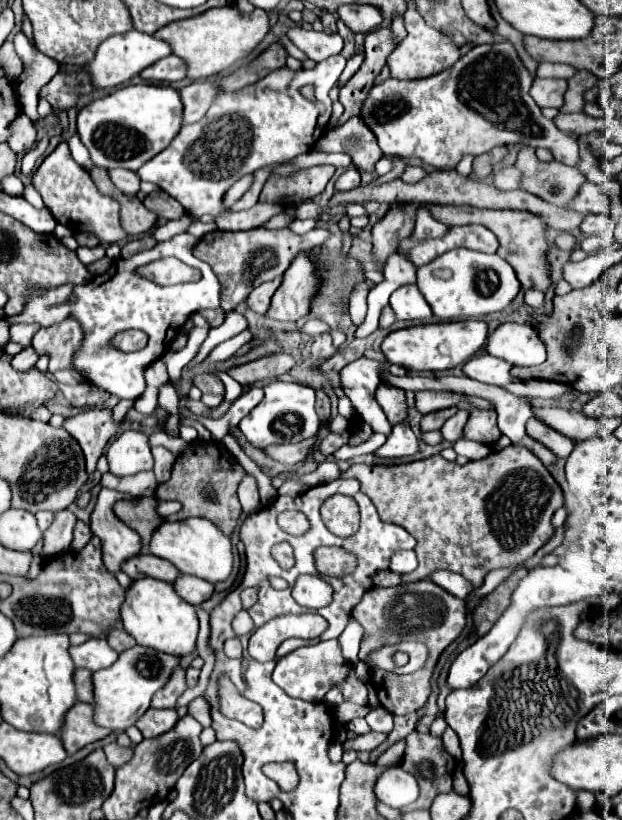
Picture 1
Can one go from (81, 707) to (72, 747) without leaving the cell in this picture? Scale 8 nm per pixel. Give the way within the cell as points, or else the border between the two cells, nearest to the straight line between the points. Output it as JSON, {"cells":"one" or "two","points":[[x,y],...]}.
{"cells":"one","points":[[69,728]]}

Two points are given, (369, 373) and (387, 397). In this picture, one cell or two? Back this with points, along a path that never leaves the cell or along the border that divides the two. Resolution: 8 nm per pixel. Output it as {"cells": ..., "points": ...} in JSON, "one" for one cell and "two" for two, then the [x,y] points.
{"cells":"two","points":[[382,383],[378,386],[375,397],[380,408],[382,408],[387,416],[388,422],[393,427]]}

